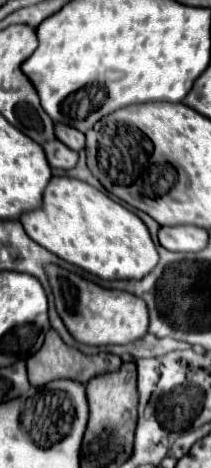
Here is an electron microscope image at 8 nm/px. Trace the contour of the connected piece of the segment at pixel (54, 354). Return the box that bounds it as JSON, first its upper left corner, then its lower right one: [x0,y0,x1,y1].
[27,330,121,386]

